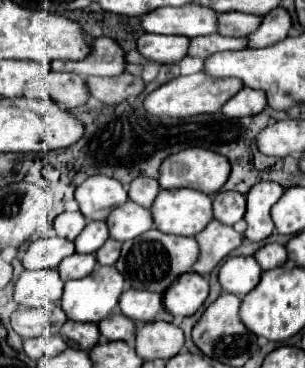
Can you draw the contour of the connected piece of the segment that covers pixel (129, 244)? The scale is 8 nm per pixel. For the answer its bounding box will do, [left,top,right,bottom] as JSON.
[115,228,199,294]

